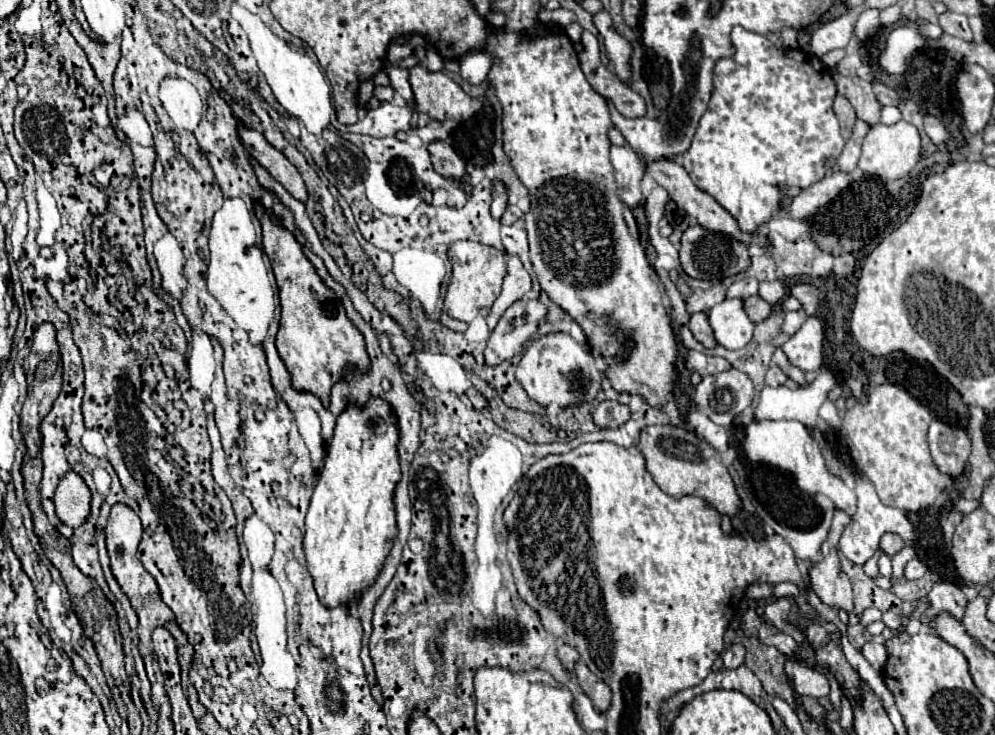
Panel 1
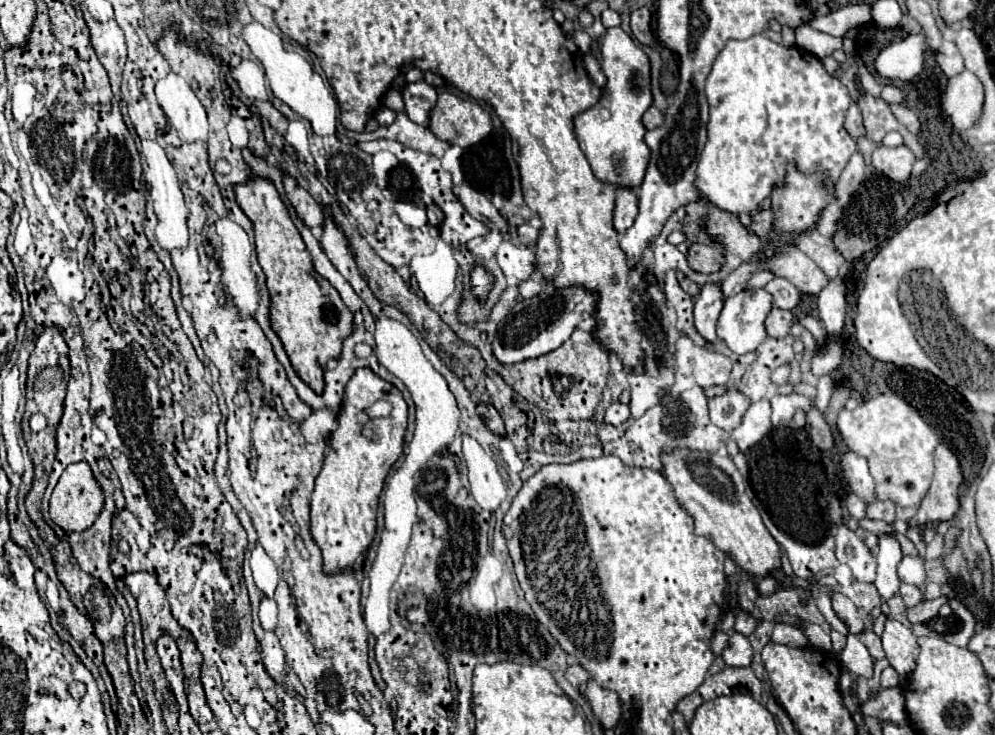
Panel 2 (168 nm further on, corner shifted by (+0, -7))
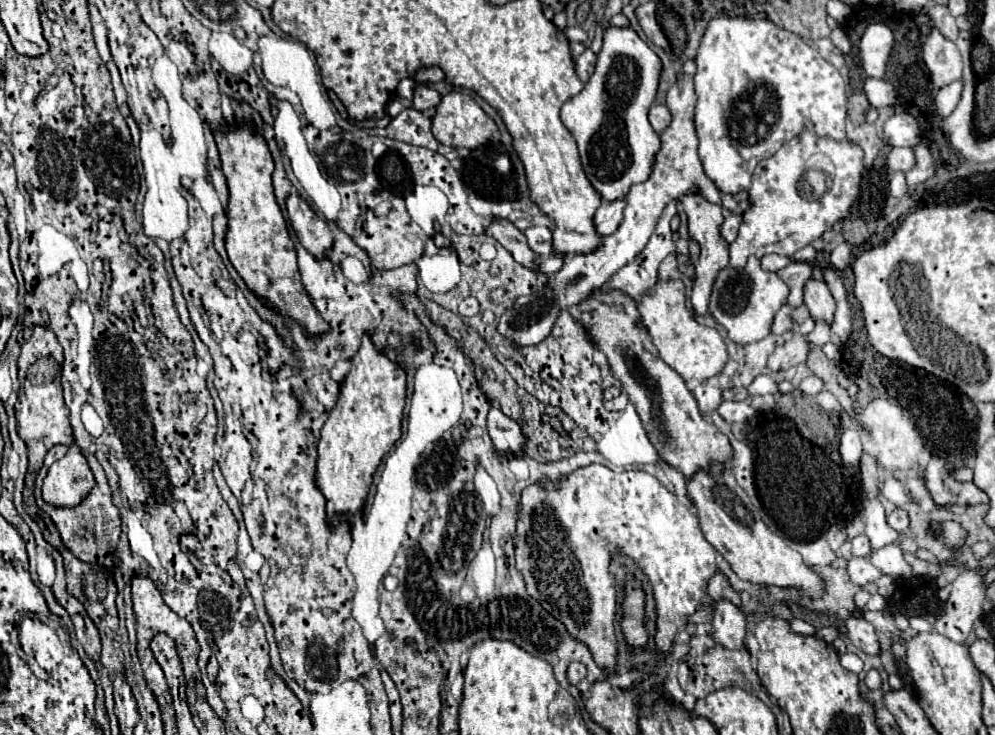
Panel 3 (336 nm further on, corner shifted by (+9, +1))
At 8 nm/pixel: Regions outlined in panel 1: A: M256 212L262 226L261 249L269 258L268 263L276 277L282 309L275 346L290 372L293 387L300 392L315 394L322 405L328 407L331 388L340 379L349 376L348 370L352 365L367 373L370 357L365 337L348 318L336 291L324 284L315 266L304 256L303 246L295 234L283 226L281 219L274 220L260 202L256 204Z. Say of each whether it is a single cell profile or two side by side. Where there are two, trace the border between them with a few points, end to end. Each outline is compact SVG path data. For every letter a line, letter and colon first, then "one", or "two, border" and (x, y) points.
A: one

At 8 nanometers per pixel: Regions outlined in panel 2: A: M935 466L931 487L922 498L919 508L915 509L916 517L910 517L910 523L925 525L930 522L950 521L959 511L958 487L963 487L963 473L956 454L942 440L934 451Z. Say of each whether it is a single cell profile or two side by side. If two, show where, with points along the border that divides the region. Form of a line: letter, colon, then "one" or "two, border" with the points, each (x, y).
A: one

